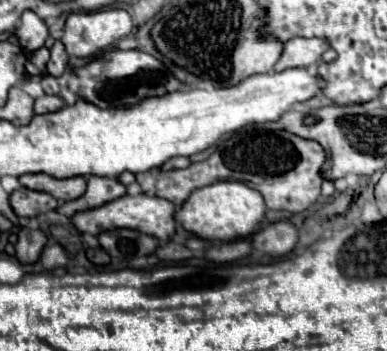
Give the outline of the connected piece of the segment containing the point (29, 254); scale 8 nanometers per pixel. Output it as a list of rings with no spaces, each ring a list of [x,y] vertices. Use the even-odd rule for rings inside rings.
[[[20,229],[18,243],[16,243],[16,257],[20,263],[36,263],[40,259],[40,253],[46,245],[46,235],[42,231],[32,229]]]

